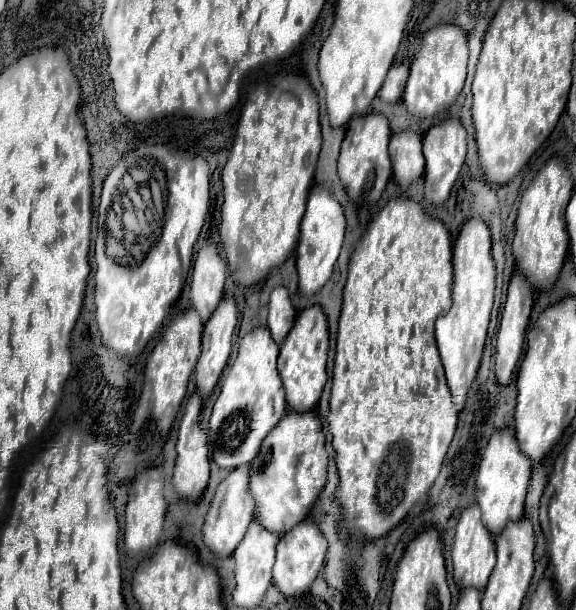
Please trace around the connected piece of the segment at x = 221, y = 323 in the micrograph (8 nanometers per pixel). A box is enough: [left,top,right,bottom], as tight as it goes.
[196,296,238,398]

